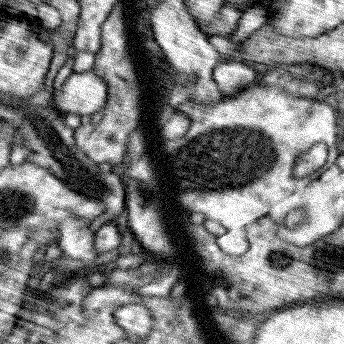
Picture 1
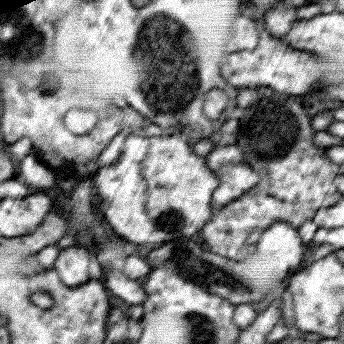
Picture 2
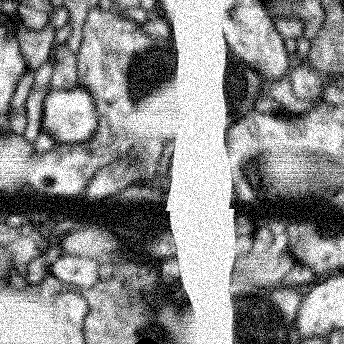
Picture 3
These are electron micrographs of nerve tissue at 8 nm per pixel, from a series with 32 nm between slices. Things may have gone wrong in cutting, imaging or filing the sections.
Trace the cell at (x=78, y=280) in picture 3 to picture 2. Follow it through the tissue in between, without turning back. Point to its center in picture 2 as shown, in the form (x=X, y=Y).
(x=71, y=264)

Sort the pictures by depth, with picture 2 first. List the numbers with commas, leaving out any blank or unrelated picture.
2, 1, 3

